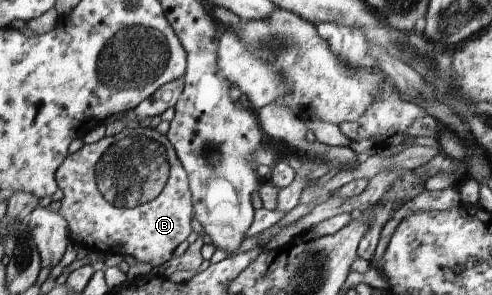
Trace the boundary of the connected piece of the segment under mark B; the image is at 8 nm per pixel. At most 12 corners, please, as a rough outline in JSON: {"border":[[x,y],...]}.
{"border":[[140,124],[55,172],[79,247],[160,266],[190,236],[190,177]]}

